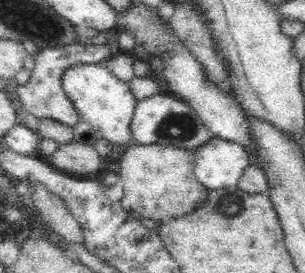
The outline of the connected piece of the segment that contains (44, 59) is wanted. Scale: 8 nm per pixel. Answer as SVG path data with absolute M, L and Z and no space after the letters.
M118 28L114 41L106 44L65 44L65 46L53 46L43 48L33 56L35 67L30 71L30 78L25 85L18 85L16 94L22 102L25 110L29 111L37 119L50 118L60 121L67 126L73 127L81 120L79 113L75 110L73 103L61 85L61 76L67 68L77 64L99 64L102 60L108 59L113 54L119 54L123 47L130 47L135 44L133 37Z

